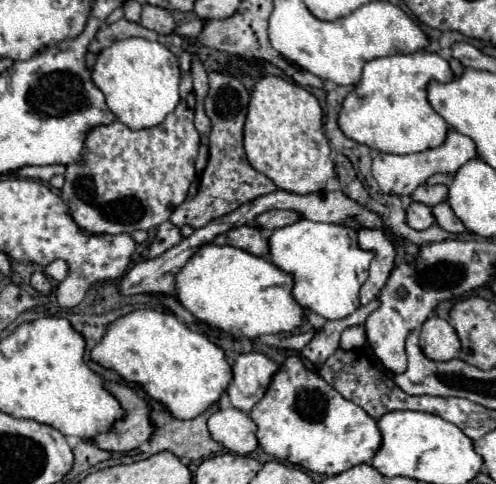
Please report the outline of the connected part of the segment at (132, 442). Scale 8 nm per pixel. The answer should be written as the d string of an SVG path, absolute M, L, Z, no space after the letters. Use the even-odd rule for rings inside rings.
M104 381L104 389L108 393L112 393L120 407L124 409L124 419L118 419L110 431L106 433L98 433L94 439L90 439L90 443L94 443L100 449L106 451L132 451L136 449L140 443L148 441L154 427L150 425L148 413L150 407L148 403L138 397L138 393L122 383L112 383L112 381Z

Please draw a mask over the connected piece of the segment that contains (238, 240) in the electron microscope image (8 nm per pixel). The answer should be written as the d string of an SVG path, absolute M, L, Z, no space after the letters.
M254 225L236 227L226 233L226 243L238 249L244 249L256 257L268 255L268 239L262 235L262 231Z

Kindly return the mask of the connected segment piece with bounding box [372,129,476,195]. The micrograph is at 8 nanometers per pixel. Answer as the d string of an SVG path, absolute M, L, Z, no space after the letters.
M450 129L446 135L446 141L440 147L410 153L410 155L390 155L390 153L378 153L378 157L372 159L372 175L378 181L380 189L390 195L412 195L412 191L426 183L434 173L450 173L454 175L466 161L476 157L476 145L470 137Z

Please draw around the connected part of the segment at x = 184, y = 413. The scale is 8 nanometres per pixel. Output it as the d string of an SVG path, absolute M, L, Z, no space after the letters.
M136 309L124 317L118 317L112 325L108 325L102 341L90 351L90 359L116 371L124 381L138 383L148 397L162 403L176 419L194 419L196 415L204 413L212 403L218 401L220 393L232 381L232 369L218 345L214 345L206 335L188 329L172 313L160 313L154 309Z

